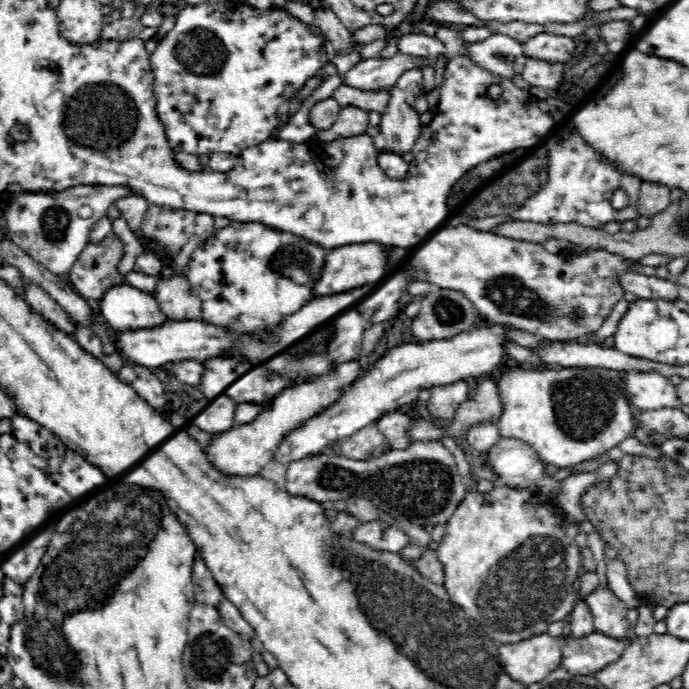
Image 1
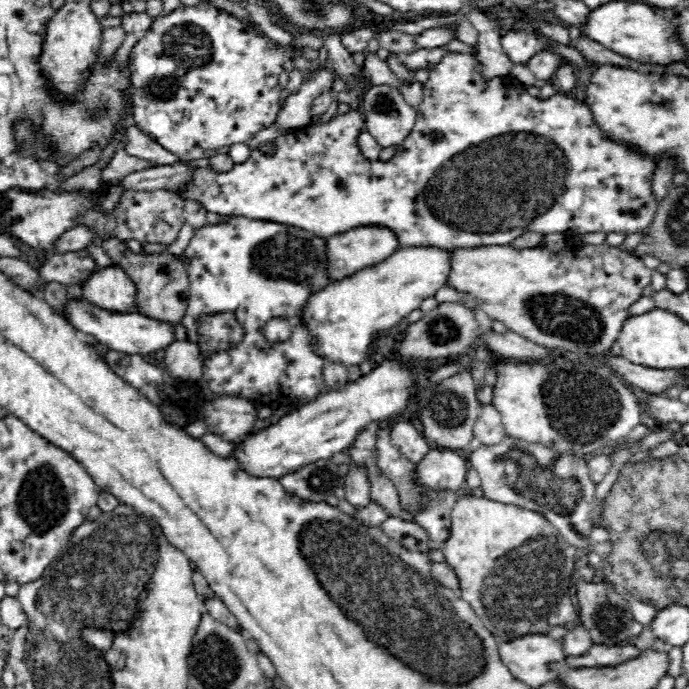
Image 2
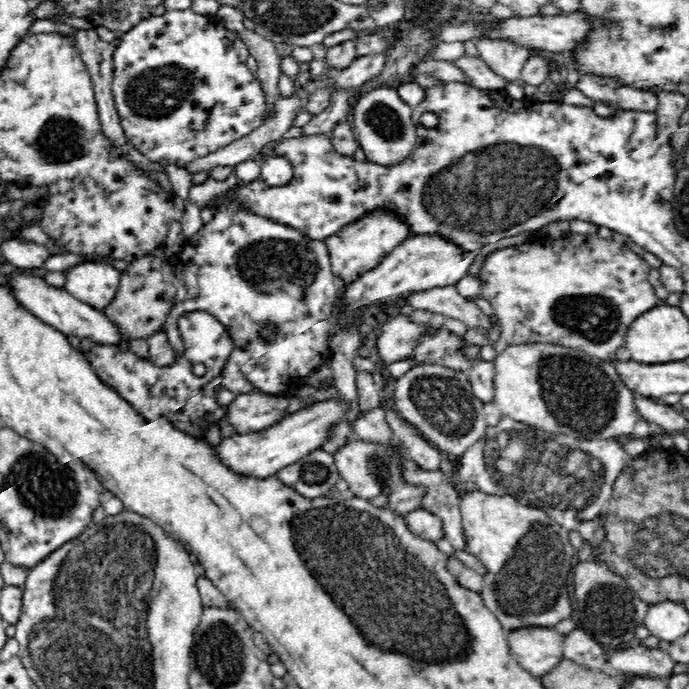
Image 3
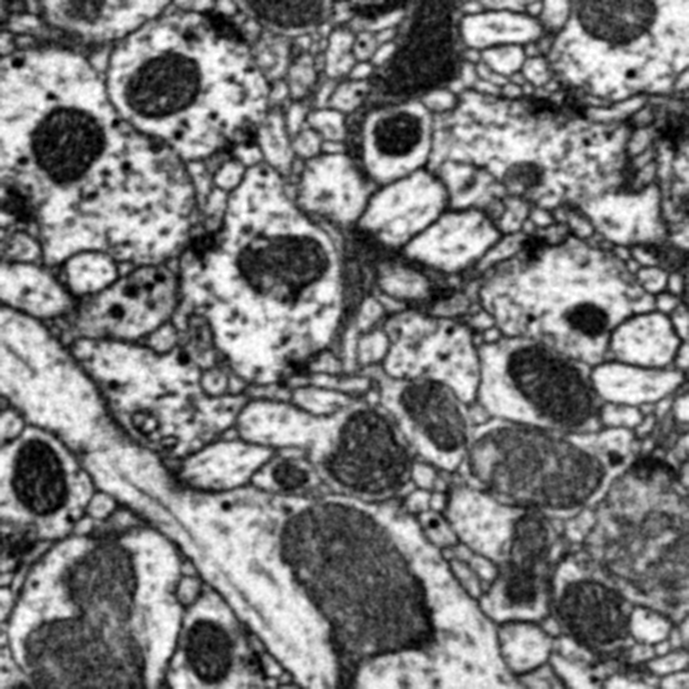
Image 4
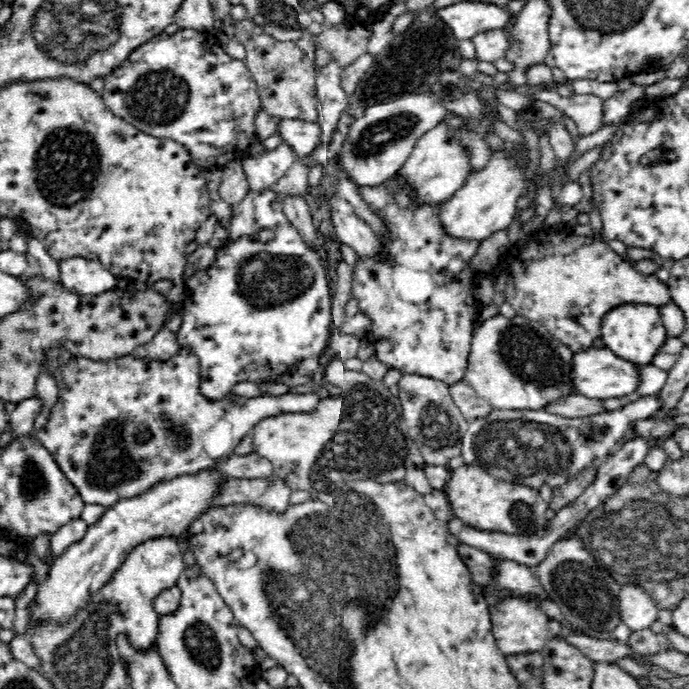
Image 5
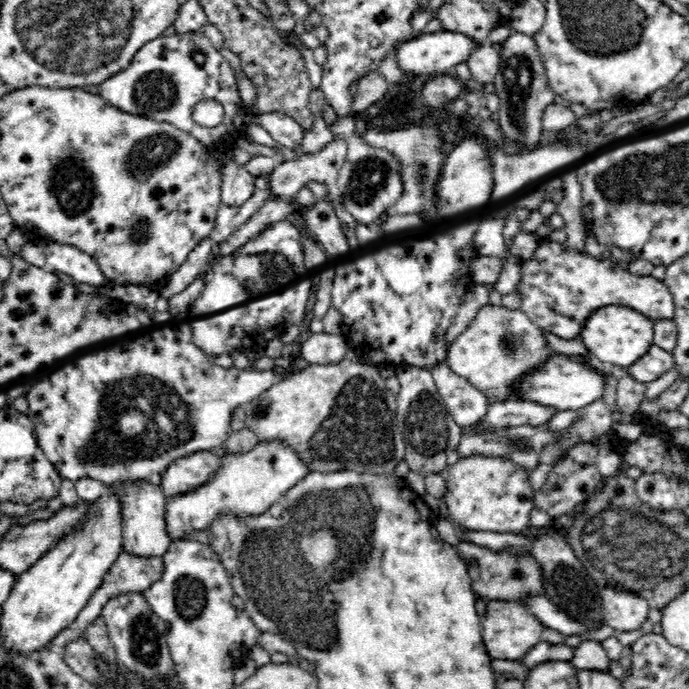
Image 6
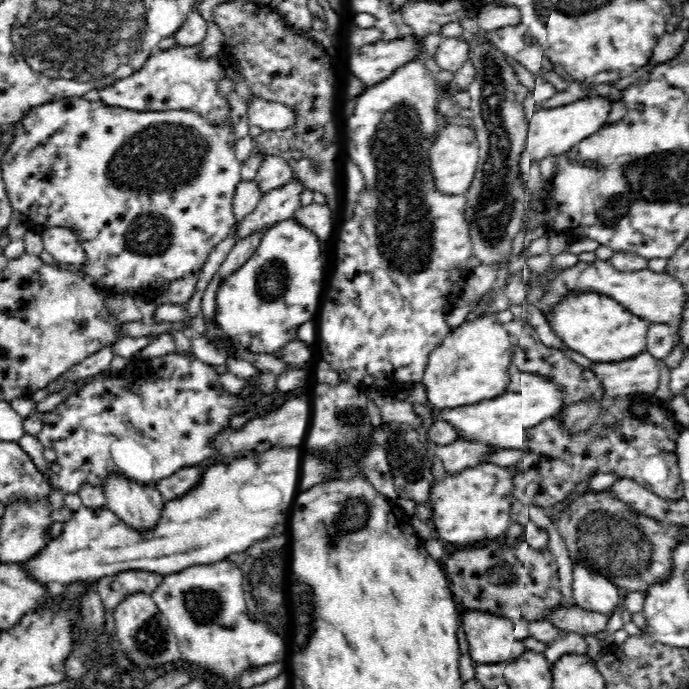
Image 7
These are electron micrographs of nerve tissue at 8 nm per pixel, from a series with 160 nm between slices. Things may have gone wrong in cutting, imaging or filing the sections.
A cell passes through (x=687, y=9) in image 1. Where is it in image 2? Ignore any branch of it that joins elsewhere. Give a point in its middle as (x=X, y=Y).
(x=639, y=32)

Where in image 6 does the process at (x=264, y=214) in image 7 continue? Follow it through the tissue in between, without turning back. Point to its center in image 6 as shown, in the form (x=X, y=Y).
(x=289, y=178)

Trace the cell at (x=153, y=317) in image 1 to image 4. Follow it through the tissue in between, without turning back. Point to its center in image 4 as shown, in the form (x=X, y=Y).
(x=89, y=272)

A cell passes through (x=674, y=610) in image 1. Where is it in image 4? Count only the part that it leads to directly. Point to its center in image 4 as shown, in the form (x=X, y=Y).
(x=647, y=627)

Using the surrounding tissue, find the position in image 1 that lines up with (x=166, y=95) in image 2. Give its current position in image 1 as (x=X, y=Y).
(x=170, y=99)

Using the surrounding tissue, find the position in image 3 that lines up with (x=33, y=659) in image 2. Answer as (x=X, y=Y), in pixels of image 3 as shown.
(x=41, y=655)

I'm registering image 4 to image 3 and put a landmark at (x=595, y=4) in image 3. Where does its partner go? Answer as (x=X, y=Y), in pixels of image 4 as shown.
(x=603, y=0)

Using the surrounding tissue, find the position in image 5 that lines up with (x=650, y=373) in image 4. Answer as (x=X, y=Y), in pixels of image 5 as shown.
(x=649, y=360)

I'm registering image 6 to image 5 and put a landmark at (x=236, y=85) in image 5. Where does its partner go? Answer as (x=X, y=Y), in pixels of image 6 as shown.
(x=240, y=85)

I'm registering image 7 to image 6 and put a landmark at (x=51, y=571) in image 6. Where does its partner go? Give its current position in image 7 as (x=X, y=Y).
(x=62, y=591)

